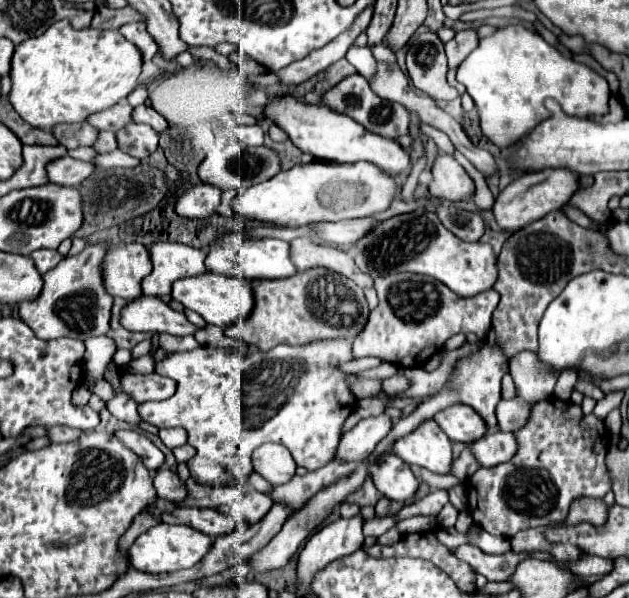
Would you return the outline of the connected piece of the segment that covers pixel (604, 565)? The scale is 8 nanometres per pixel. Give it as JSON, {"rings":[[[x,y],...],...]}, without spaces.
{"rings":[[[585,556],[577,562],[573,562],[571,566],[573,574],[581,574],[581,576],[589,576],[589,574],[609,574],[613,568],[613,560],[607,558],[599,558],[599,556]]]}

